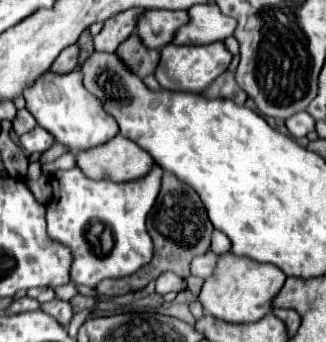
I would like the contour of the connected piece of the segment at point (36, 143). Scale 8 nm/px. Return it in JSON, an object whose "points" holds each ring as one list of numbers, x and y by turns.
{"points":[[35,126,31,132,21,136,21,146,27,152,45,152,53,146,53,142,55,142,55,138,47,130,43,130,41,126]]}

